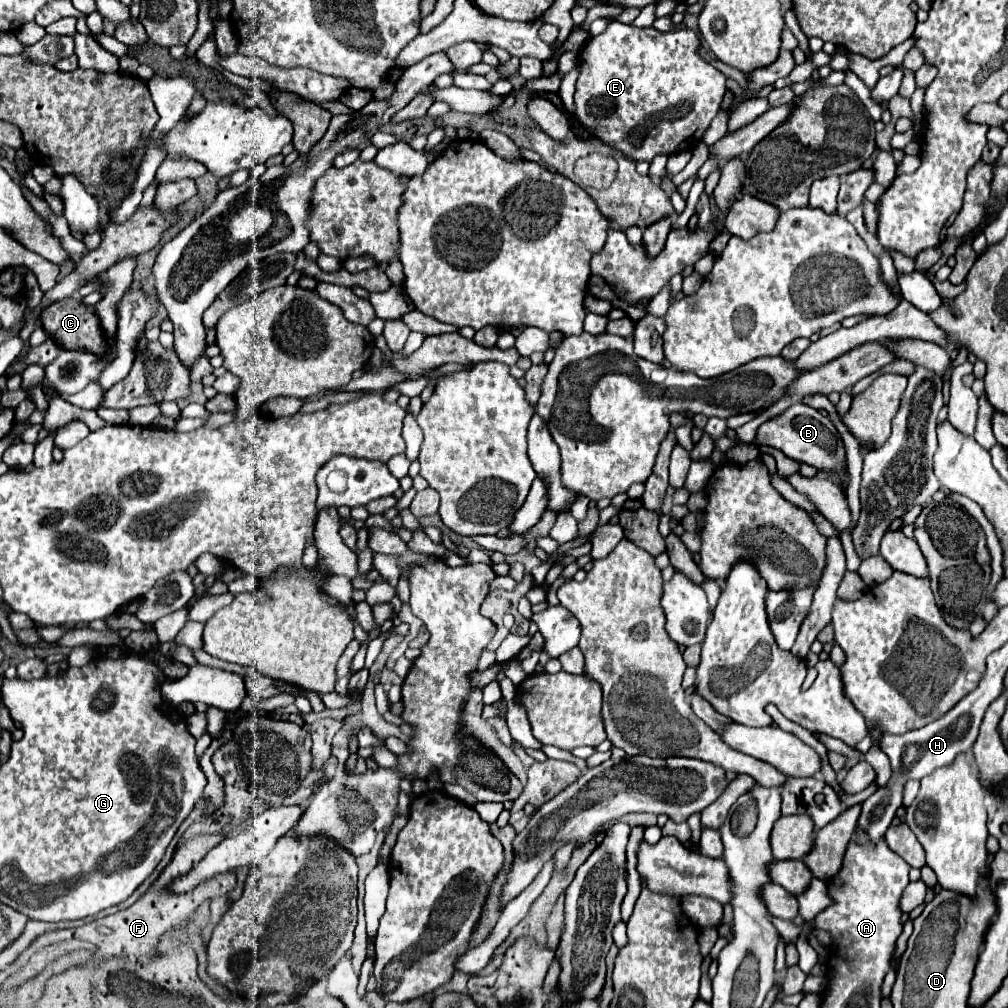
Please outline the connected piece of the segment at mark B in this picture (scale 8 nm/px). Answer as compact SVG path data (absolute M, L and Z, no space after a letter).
M793 404L787 408L781 416L767 420L757 430L757 444L771 446L781 450L785 456L809 464L813 468L825 468L825 472L837 472L839 484L849 484L849 472L847 472L847 458L845 458L845 444L831 422L829 416L823 416L819 410L809 408L805 404Z

